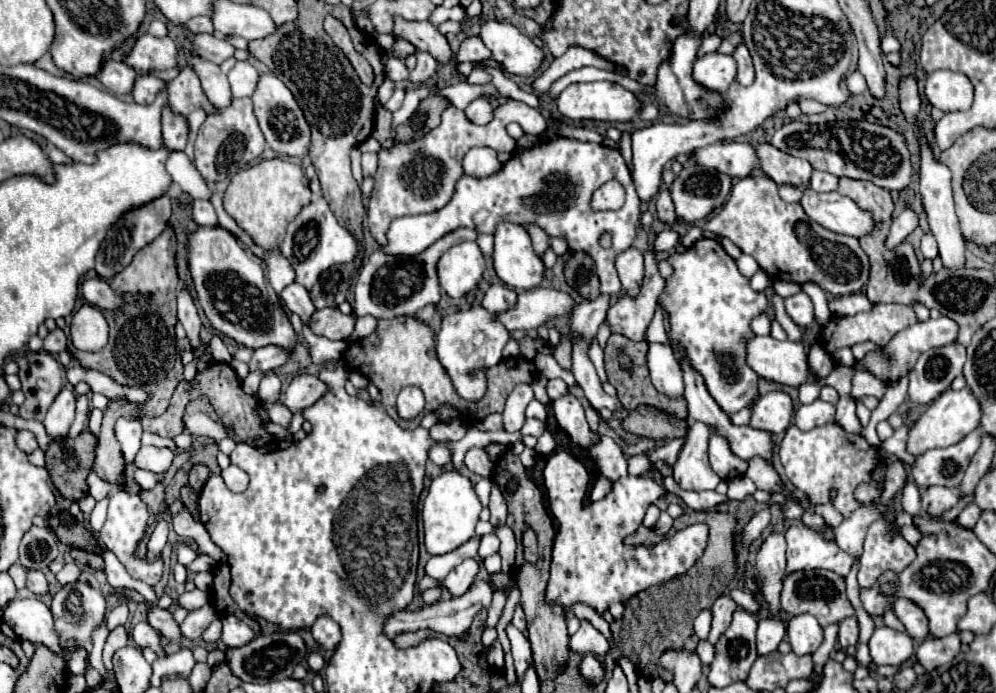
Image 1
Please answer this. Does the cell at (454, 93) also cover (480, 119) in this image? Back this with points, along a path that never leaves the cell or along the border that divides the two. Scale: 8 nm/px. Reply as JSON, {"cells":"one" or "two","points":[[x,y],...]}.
{"cells":"two","points":[[465,112],[471,101],[483,95],[488,95],[494,100]]}

